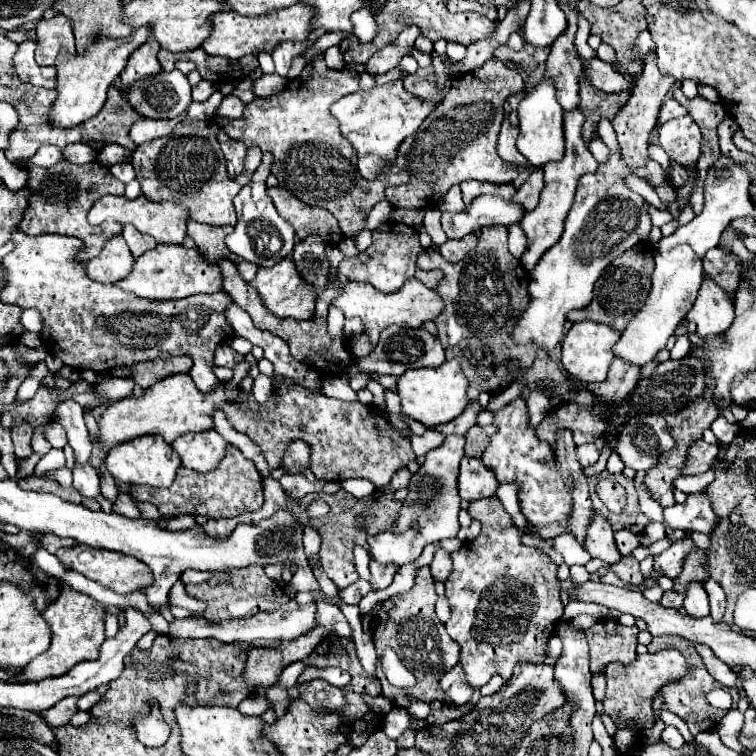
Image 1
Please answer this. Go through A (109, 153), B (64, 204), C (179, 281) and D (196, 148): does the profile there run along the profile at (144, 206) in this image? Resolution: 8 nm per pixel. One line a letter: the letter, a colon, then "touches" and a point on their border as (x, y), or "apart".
A: apart
B: touches (106, 219)
C: touches (172, 243)
D: touches (169, 199)

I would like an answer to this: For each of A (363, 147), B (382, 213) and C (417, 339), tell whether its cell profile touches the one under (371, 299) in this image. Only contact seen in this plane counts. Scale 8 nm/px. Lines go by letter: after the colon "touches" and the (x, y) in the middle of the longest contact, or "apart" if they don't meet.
A: apart
B: apart
C: touches (395, 324)

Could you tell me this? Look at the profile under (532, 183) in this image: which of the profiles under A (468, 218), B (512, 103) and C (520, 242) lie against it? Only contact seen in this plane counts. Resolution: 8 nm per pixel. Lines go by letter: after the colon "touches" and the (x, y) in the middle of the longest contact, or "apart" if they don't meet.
A: touches (520, 204)
B: apart
C: apart

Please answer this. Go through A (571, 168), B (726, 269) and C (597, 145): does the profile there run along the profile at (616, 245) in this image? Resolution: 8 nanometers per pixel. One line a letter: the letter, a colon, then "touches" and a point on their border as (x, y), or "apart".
A: touches (566, 216)
B: apart
C: touches (607, 160)

